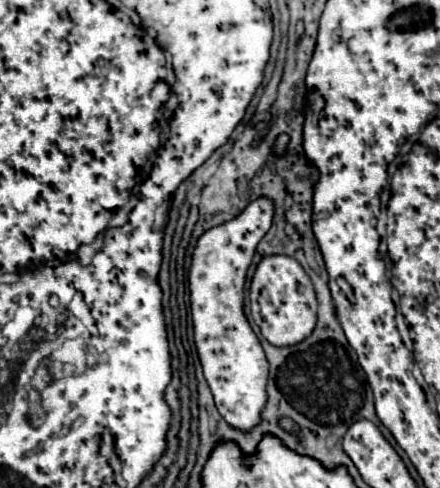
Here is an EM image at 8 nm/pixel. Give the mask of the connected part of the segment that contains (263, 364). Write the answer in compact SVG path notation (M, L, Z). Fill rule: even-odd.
M266 197L256 199L252 205L244 209L238 217L232 221L212 227L204 231L194 247L192 253L192 263L188 269L188 289L190 289L190 311L192 311L192 325L194 325L194 343L198 351L198 359L204 371L206 381L210 383L216 407L220 415L232 425L242 431L252 429L254 425L260 423L260 409L264 409L266 401L266 383L268 383L268 361L264 357L262 345L254 331L248 325L248 319L242 311L244 305L244 281L246 281L246 271L252 263L256 245L264 237L264 233L272 225L272 201Z

